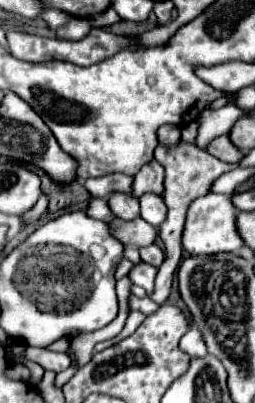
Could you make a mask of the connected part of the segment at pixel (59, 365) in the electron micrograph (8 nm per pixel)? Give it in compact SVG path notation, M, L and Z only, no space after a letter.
M28 347L26 349L26 357L36 361L42 369L46 371L54 371L60 373L70 365L70 357L68 353L58 353L58 351L50 351L50 349L36 349L36 347Z

